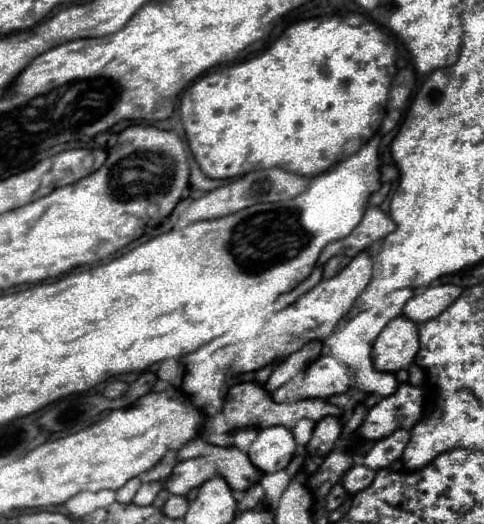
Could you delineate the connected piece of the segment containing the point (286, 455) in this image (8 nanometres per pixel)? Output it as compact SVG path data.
M266 427L258 431L256 441L250 445L250 461L264 473L286 469L296 451L296 441L288 427Z

